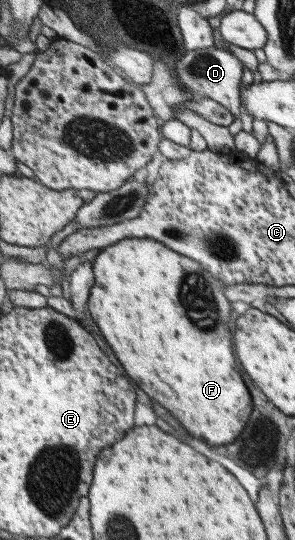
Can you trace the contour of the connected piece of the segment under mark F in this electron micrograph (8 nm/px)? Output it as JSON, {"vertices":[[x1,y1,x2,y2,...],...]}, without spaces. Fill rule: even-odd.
{"vertices":[[124,239,124,243,106,247,97,255,98,259,95,257,93,262,96,285,90,295,90,313,114,347,128,375,154,401,170,409,194,437,210,439,210,445,232,443,248,419,250,397,232,357,232,303,224,293,226,284,205,271,198,261,168,249,154,239],[211,319,218,319,214,329,210,329,213,326]]}

